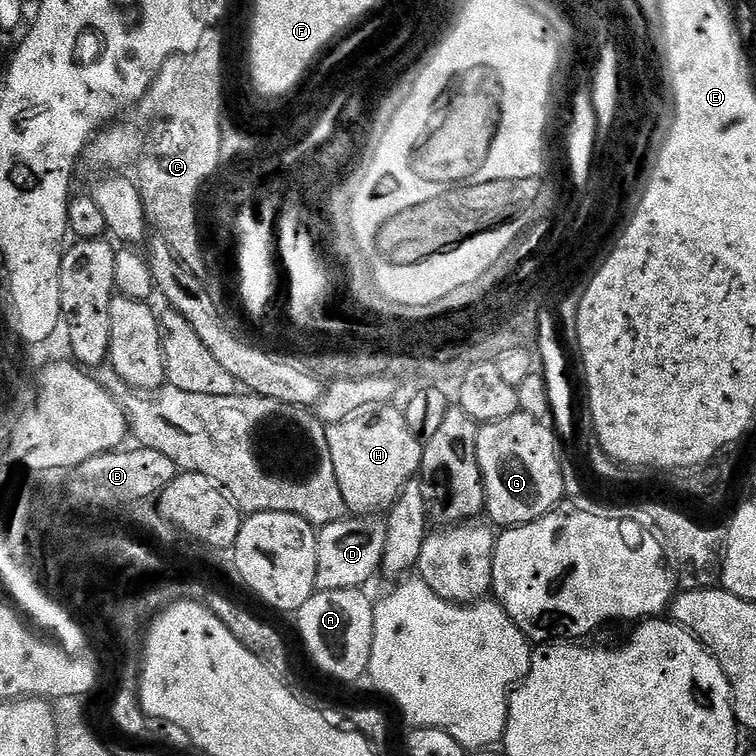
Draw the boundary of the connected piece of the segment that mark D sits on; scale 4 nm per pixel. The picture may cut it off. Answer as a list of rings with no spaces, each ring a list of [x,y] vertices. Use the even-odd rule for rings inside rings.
[[[349,515],[347,518],[323,525],[316,533],[318,542],[318,574],[316,575],[316,590],[363,589],[364,583],[375,572],[381,571],[382,554],[386,550],[387,523],[375,515]]]

